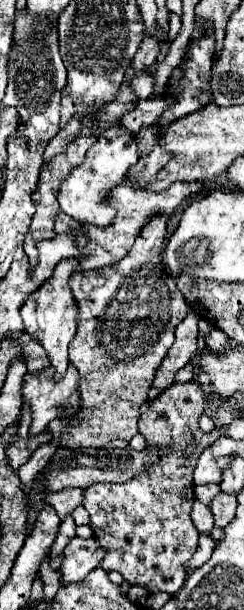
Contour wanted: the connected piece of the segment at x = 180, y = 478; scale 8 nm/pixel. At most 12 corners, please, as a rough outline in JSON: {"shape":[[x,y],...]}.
{"shape":[[175,382],[141,406],[161,464],[85,490],[95,540],[149,592],[175,594],[191,520],[205,394]]}

